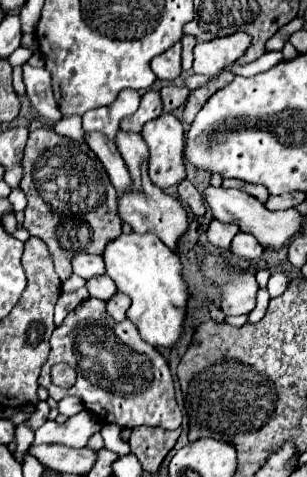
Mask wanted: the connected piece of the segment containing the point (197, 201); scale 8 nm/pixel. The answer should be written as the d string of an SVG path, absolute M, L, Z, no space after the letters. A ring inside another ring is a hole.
M183 180L179 184L179 198L183 204L187 204L191 208L191 212L195 216L203 216L205 214L205 204L203 204L203 198L199 194L199 190L189 182L189 180Z

